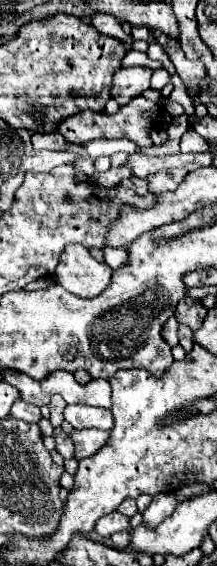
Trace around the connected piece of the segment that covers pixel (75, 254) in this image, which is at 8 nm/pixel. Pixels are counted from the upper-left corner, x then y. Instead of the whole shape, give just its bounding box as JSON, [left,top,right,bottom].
[53,243,111,299]

